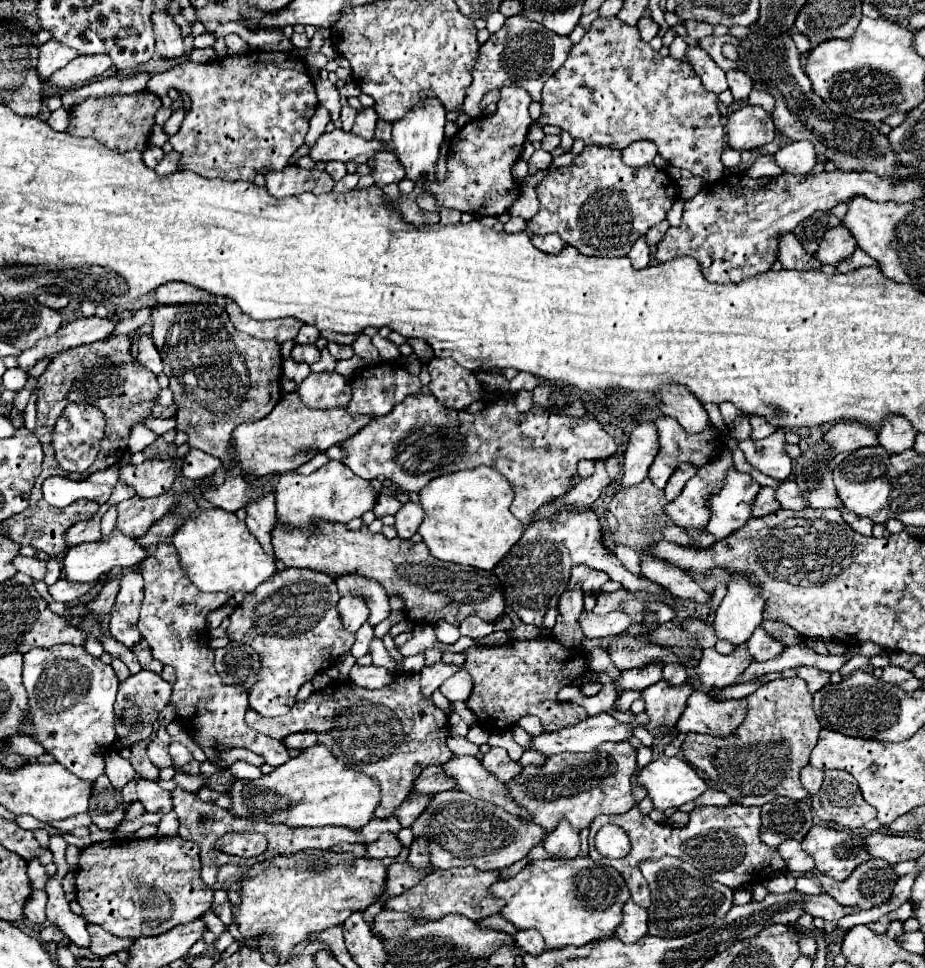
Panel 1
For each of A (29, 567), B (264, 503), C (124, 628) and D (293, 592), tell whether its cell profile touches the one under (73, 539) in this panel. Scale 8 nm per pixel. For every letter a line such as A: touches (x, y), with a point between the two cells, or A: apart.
A: apart
B: apart
C: apart
D: apart

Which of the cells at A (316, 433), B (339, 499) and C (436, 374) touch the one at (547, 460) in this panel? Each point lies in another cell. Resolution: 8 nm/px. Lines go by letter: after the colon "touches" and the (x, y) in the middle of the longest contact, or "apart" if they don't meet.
A: touches (359, 430)
B: touches (353, 472)
C: touches (444, 405)

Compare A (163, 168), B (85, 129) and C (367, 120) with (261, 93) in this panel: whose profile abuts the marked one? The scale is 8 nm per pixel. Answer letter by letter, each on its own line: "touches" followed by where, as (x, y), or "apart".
A: touches (179, 158)
B: touches (152, 93)
C: apart

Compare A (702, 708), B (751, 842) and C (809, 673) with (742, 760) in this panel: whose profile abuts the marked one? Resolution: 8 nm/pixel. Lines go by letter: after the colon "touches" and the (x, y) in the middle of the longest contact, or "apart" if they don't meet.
A: touches (726, 735)
B: touches (745, 805)
C: touches (806, 684)

